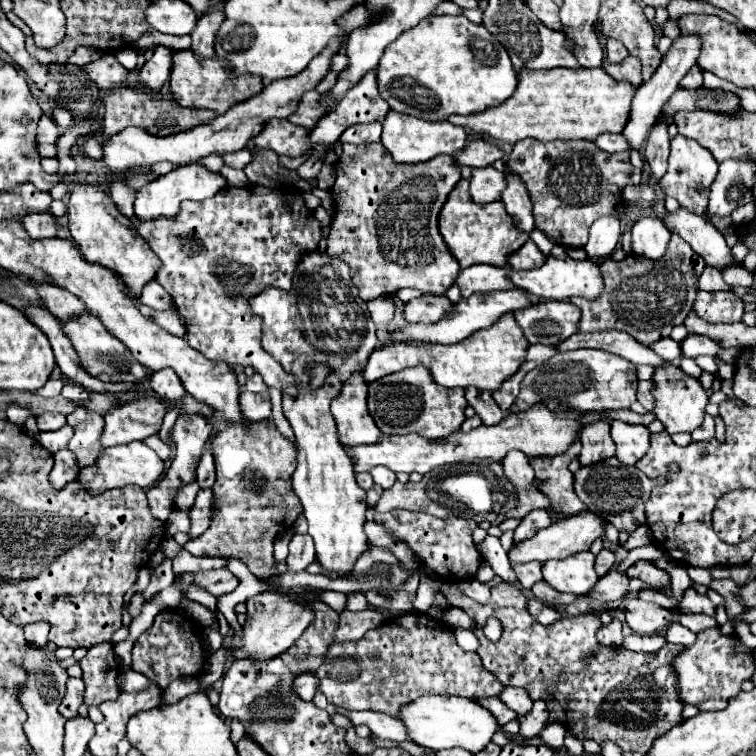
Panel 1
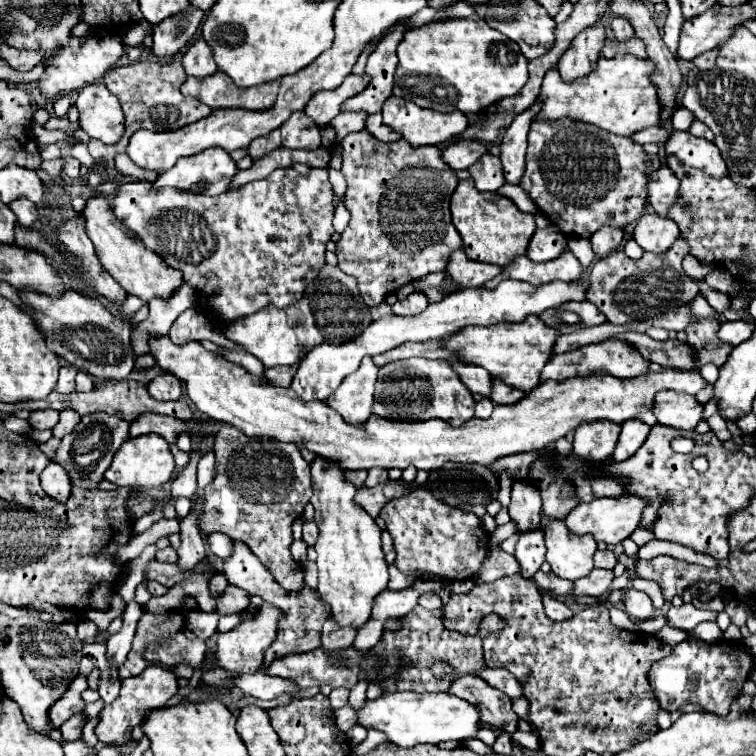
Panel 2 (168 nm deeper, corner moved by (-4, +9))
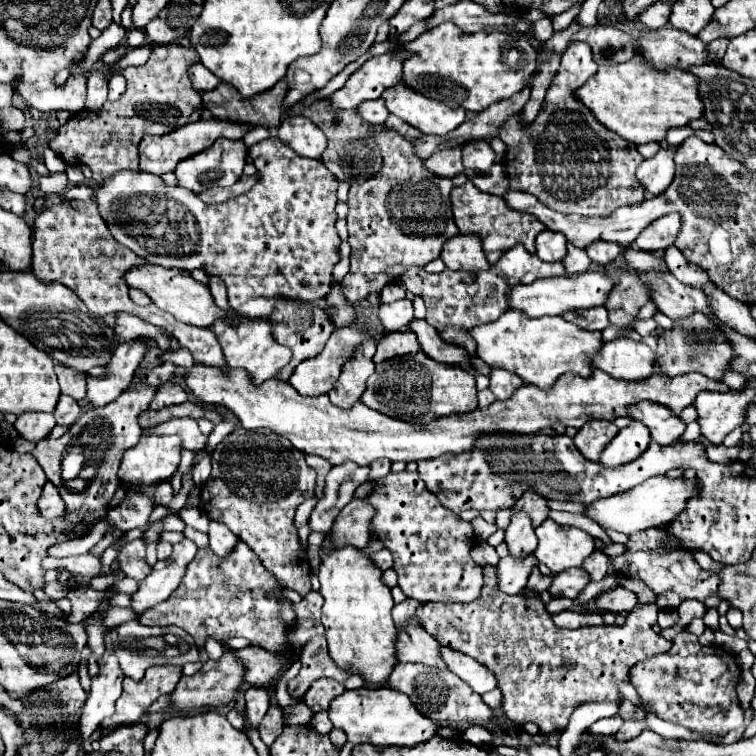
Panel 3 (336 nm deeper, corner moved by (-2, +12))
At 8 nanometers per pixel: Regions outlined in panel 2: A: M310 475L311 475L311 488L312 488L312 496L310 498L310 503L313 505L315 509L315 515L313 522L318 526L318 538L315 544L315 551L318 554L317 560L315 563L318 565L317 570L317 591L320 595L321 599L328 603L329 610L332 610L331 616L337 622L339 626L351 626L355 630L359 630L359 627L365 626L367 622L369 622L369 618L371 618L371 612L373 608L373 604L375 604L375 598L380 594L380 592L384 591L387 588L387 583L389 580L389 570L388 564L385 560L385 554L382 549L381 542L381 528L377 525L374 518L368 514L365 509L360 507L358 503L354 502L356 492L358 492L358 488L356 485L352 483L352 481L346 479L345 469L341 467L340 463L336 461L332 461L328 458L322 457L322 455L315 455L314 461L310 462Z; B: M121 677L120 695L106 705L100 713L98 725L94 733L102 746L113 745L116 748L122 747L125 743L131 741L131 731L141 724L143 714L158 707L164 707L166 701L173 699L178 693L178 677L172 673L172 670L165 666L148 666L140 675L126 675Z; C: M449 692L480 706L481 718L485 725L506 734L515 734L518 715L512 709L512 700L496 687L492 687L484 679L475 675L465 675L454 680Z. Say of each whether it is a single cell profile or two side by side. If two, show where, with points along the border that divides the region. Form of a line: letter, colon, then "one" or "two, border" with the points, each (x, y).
A: one
B: one
C: one

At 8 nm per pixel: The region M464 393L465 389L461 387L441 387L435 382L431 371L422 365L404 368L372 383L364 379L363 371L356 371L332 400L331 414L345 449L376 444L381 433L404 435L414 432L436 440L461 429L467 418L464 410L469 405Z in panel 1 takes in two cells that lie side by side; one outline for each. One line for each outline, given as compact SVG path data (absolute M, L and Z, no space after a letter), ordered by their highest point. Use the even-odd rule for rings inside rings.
M422 365L404 368L379 380L369 383L367 407L380 432L384 435L404 435L414 432L436 440L457 432L466 420L464 397L461 387L441 387L431 371Z
M363 371L353 372L331 403L337 435L345 449L376 444L381 435L367 407L369 383Z

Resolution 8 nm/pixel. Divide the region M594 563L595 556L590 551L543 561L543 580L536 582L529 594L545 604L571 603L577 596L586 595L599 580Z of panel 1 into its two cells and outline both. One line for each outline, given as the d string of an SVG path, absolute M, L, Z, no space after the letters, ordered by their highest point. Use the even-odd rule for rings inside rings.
M590 551L578 552L559 560L546 560L542 563L542 577L560 593L586 595L599 580L594 563L595 556Z
M540 580L532 586L532 589L530 591L530 596L533 596L537 598L538 600L543 601L545 604L551 602L560 602L560 603L571 603L576 598L577 595L571 595L569 593L560 593L557 590L554 590L548 582L545 582L544 580Z

